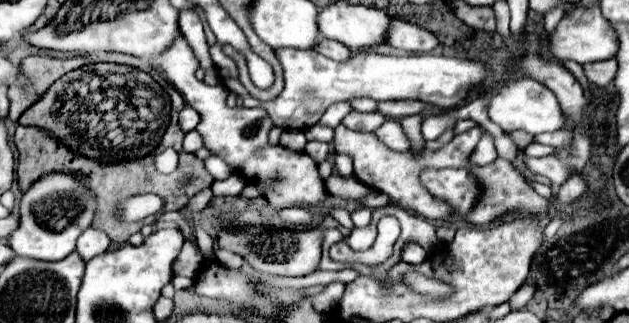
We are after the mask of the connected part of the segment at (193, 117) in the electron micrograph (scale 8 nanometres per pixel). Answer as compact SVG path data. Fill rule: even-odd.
M186 106L186 108L180 112L180 128L182 128L184 132L194 130L194 128L198 126L198 122L200 122L200 116L198 116L198 112L196 112L194 108Z

